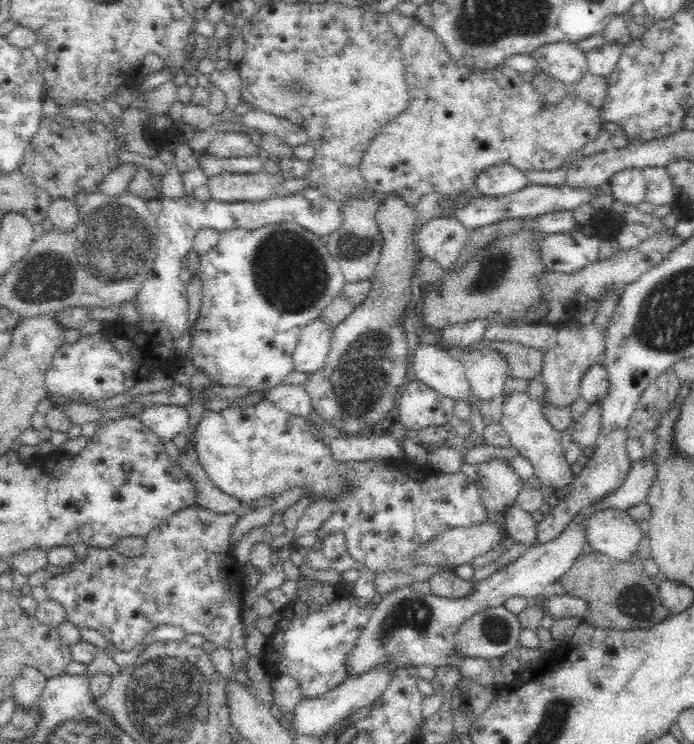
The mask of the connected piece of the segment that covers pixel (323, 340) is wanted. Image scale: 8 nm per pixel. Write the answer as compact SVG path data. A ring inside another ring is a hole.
M320 317L305 325L300 332L296 350L292 354L292 361L294 370L313 373L324 366L336 327Z

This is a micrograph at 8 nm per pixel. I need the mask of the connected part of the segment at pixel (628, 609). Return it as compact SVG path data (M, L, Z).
M592 551L581 555L572 569L557 583L566 595L586 602L588 612L582 617L582 622L594 628L652 628L671 615L660 603L657 582L647 576L638 555L622 564L610 559L608 555Z

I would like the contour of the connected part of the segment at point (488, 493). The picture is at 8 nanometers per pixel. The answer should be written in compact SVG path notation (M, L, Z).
M495 458L475 465L476 483L479 486L480 498L488 511L488 521L503 526L503 539L508 536L504 529L504 520L499 512L506 505L516 504L525 480L518 476L512 465L503 458Z

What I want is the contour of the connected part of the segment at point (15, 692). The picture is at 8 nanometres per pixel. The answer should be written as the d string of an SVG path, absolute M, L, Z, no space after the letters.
M26 668L15 680L11 696L17 708L32 710L40 700L41 692L48 679L34 668Z

